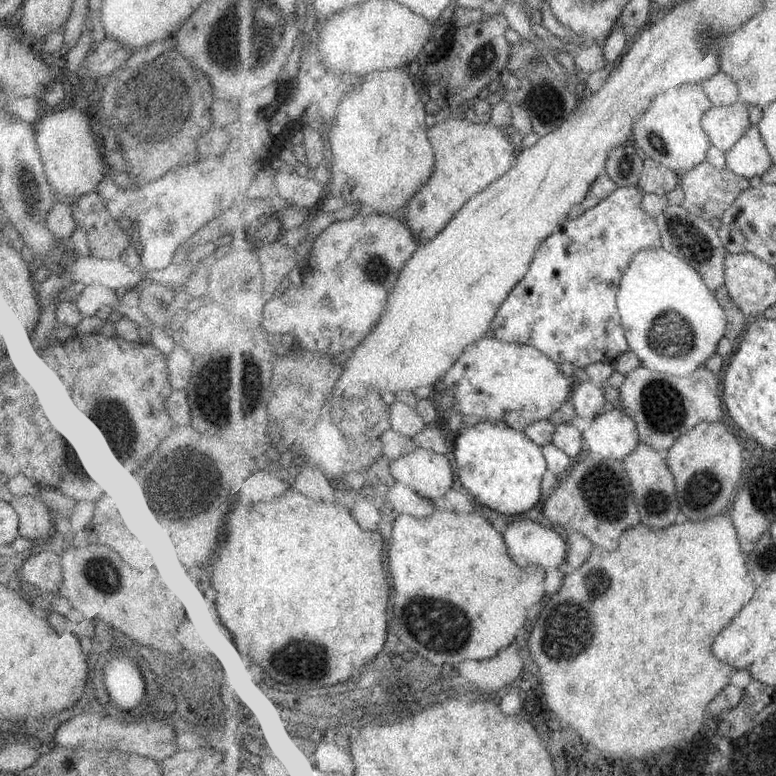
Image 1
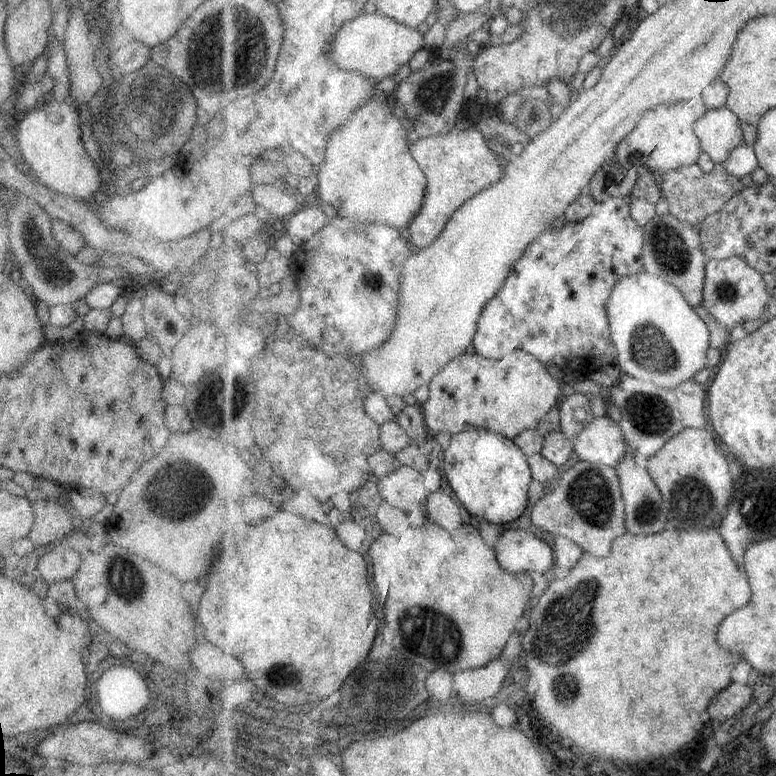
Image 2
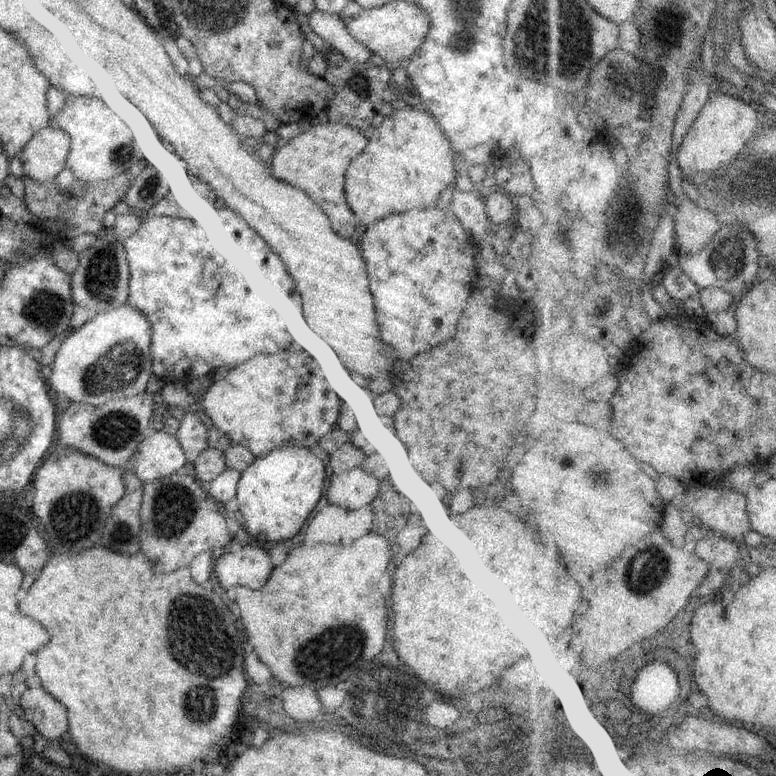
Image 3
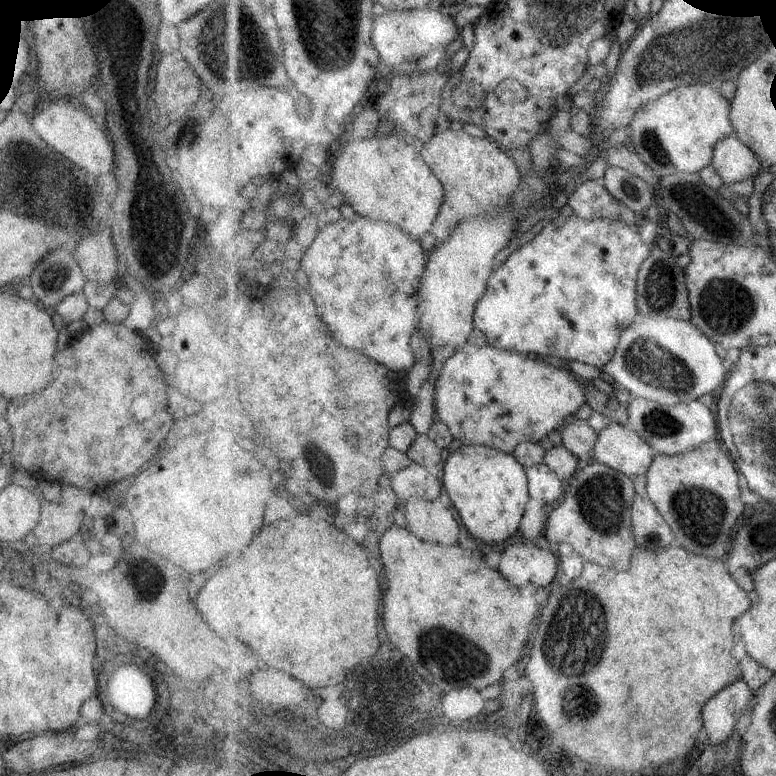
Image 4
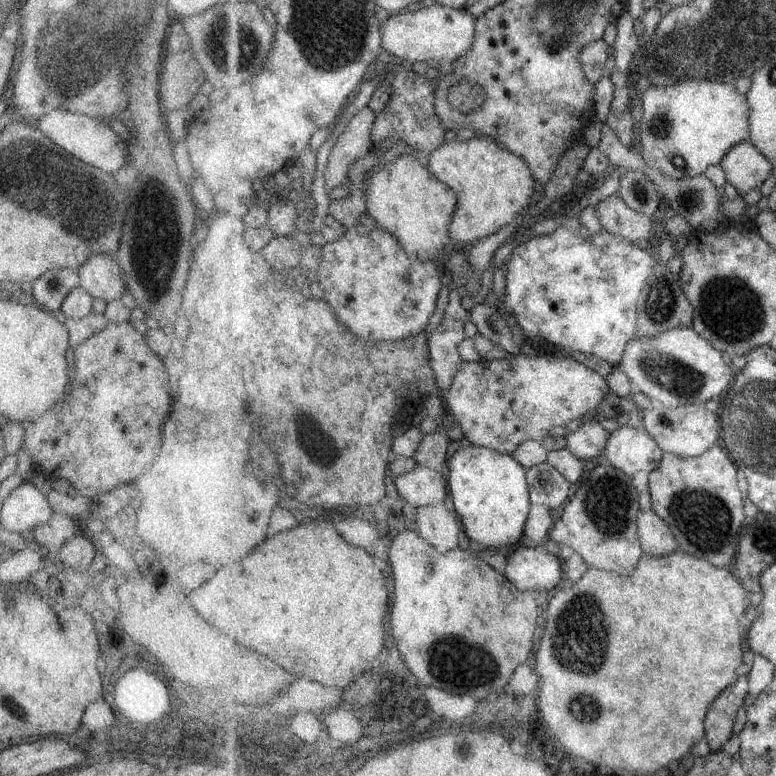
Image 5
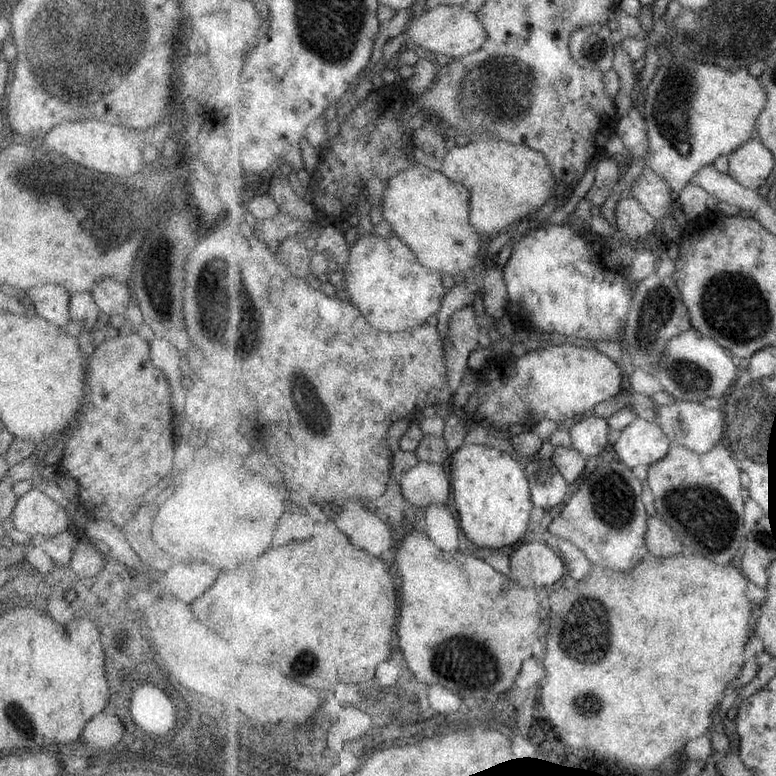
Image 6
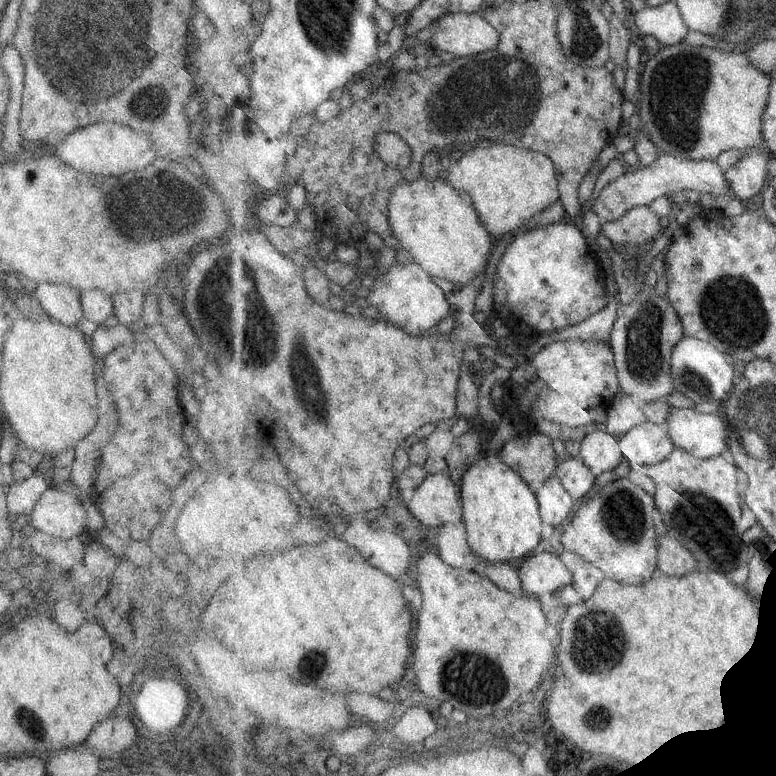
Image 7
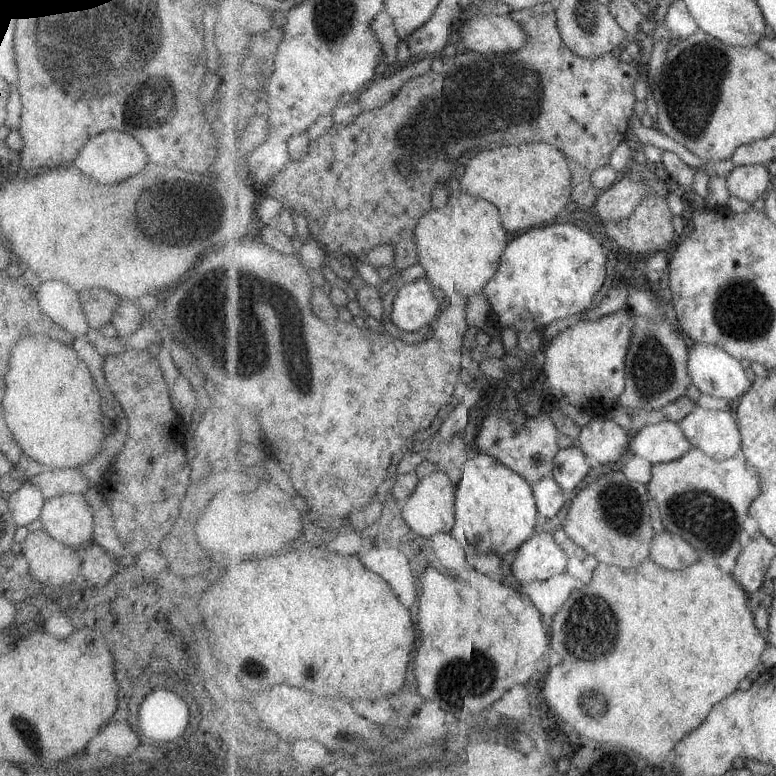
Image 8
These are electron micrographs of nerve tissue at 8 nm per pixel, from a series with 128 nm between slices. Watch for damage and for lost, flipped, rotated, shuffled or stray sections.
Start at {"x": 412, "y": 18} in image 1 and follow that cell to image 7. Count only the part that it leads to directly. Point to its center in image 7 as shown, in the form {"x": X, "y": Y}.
{"x": 464, "y": 35}

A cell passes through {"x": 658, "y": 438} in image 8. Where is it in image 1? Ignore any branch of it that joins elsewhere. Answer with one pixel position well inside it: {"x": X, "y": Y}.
{"x": 614, "y": 434}

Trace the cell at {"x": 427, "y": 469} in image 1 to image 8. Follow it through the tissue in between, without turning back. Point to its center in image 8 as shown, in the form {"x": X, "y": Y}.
{"x": 431, "y": 509}

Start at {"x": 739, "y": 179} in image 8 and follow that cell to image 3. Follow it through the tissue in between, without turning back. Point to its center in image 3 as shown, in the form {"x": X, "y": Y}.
{"x": 43, "y": 157}

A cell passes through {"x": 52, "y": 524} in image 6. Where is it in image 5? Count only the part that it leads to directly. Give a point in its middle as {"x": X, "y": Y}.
{"x": 24, "y": 509}

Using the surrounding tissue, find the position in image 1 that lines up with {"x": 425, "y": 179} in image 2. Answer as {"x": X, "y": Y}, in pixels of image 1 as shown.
{"x": 439, "y": 167}

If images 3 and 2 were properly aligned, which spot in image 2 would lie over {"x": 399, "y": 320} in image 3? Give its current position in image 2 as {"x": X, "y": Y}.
{"x": 375, "y": 329}

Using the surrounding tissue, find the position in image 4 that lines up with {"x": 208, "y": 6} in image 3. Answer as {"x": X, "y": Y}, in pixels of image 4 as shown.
{"x": 573, "y": 10}

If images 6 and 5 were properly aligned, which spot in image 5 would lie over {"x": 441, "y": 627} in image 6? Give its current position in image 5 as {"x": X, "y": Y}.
{"x": 442, "y": 633}

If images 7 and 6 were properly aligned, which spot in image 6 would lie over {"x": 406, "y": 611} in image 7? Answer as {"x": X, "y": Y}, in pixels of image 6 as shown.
{"x": 399, "y": 600}

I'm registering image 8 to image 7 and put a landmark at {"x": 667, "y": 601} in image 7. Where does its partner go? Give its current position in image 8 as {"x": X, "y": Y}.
{"x": 661, "y": 588}

